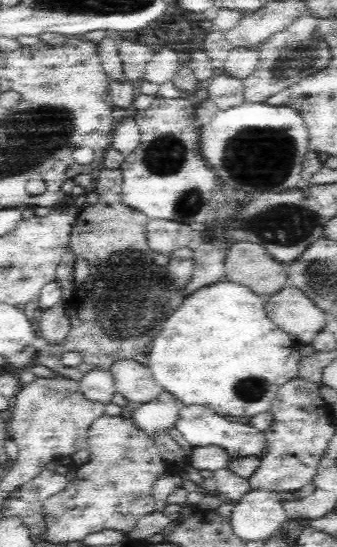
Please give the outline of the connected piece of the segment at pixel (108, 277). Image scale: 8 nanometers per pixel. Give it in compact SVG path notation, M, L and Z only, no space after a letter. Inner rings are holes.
M100 168L94 176L96 176L96 180L92 184L94 186L92 190L100 196L100 200L96 206L86 204L86 208L78 214L70 244L66 246L66 250L74 252L76 260L82 258L90 264L90 276L84 282L84 286L74 290L72 298L66 300L66 304L64 304L66 314L72 324L66 340L62 344L46 344L46 348L42 348L42 352L36 358L36 364L42 364L42 366L54 370L56 374L62 374L62 376L66 376L70 380L78 380L78 382L96 368L110 370L110 366L116 360L132 360L138 352L144 352L144 348L148 344L152 344L154 338L162 332L168 316L172 312L176 312L176 308L180 308L180 304L186 298L186 296L182 296L182 290L172 284L172 276L168 272L170 258L162 256L160 252L156 252L148 246L148 238L146 238L148 222L150 222L148 216L124 206L122 172ZM66 352L78 352L82 356L82 362L76 368L62 366L60 360Z

